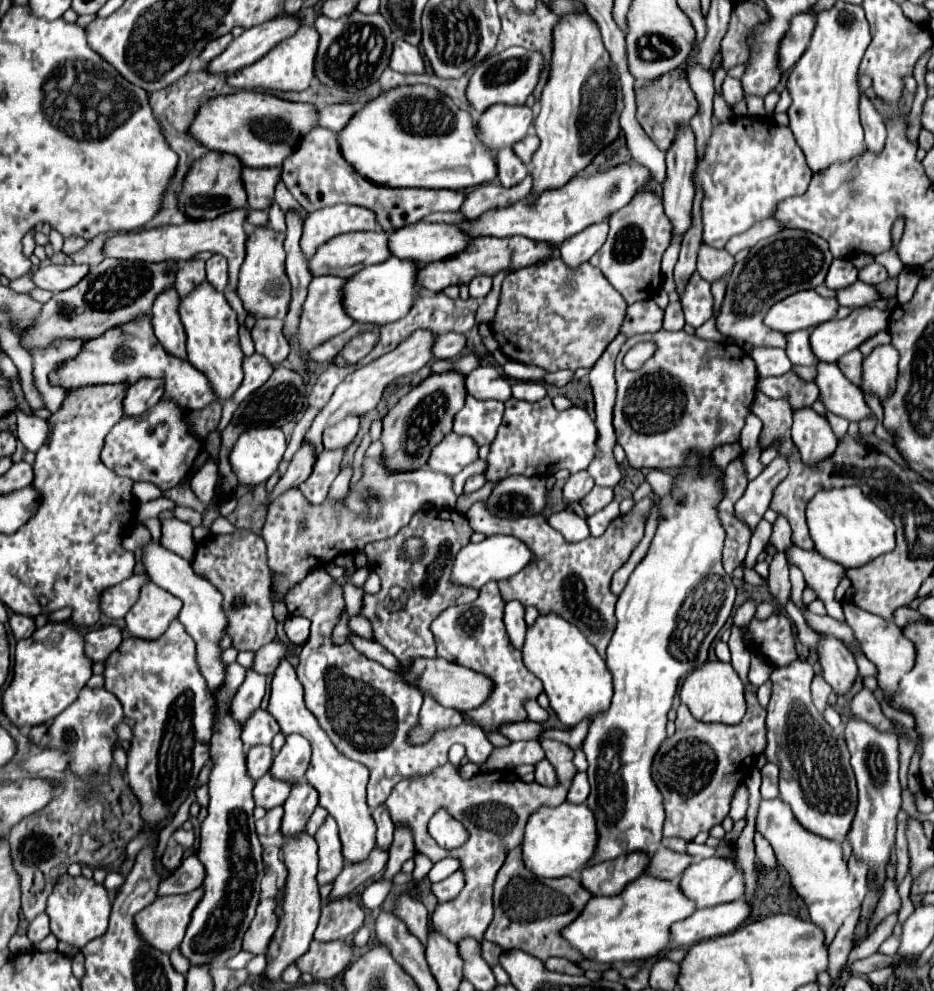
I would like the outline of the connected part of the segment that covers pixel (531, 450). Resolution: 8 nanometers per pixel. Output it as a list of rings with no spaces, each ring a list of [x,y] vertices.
[[[546,396],[538,402],[524,402],[510,398],[506,400],[504,420],[500,424],[498,436],[490,446],[486,458],[484,476],[490,482],[502,480],[506,476],[552,476],[566,468],[572,474],[588,468],[596,452],[596,426],[584,408],[572,406],[558,412],[552,400]]]

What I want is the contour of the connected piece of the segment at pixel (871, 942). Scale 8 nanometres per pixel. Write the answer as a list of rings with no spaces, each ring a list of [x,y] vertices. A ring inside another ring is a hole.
[[[892,913],[886,917],[875,929],[875,931],[858,946],[854,947],[849,956],[847,963],[868,957],[876,952],[880,945],[892,935],[893,929],[897,923],[898,914]]]

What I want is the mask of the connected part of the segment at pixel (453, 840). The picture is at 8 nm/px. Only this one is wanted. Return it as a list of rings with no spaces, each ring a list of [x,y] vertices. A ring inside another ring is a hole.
[[[440,808],[432,820],[429,821],[428,831],[432,838],[442,846],[442,848],[460,848],[460,844],[466,842],[468,834],[462,824],[458,824],[458,820],[454,820],[446,808]]]

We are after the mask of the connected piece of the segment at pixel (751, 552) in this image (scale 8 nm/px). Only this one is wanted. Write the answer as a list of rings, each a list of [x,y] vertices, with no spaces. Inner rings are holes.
[[[762,520],[762,522],[756,526],[754,534],[752,534],[750,548],[748,548],[748,556],[746,556],[746,560],[744,560],[744,564],[746,564],[748,568],[754,568],[754,564],[756,564],[756,556],[764,550],[764,546],[766,546],[770,534],[772,534],[772,524],[766,522],[766,520]]]

